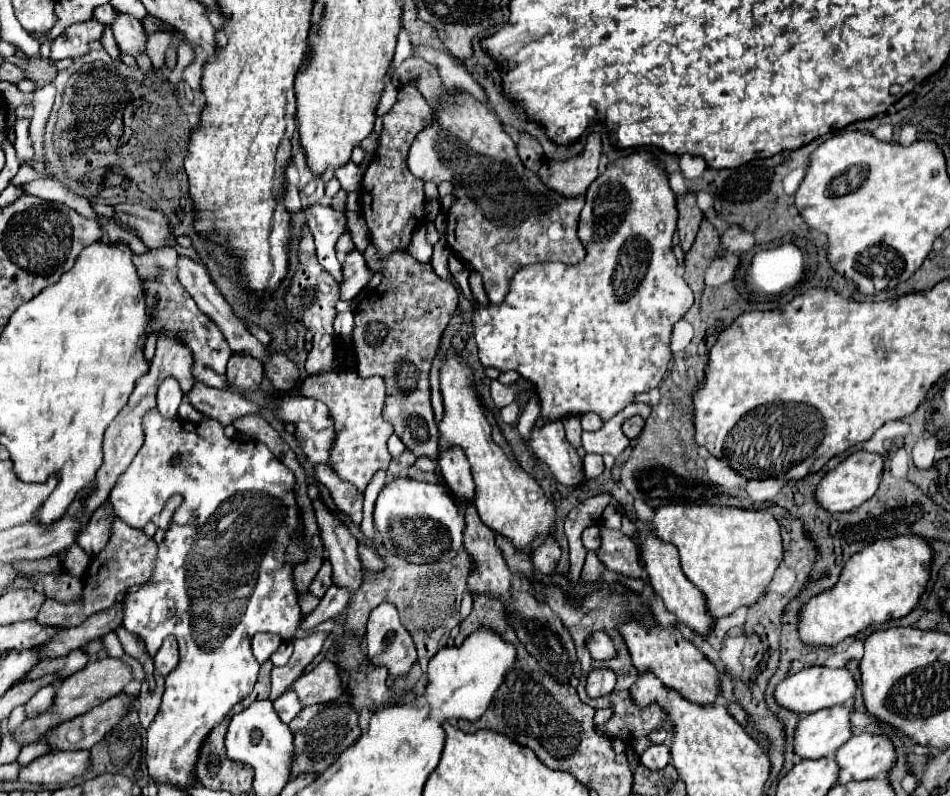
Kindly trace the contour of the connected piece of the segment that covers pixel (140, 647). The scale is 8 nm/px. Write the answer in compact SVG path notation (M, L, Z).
M122 627L122 629L118 629L116 633L118 633L118 637L120 637L120 643L122 643L122 647L124 647L126 655L130 655L130 657L134 657L134 659L138 659L138 661L142 663L144 673L146 673L146 683L148 683L148 687L150 687L150 693L154 693L154 689L156 689L154 663L152 663L152 657L148 655L148 651L146 651L144 641L142 641L140 637L136 637L134 633L126 631L124 627Z

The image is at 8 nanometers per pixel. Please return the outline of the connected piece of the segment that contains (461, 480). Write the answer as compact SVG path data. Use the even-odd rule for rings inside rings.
M446 447L440 451L438 465L448 489L462 507L462 501L470 501L474 497L474 487L476 487L472 481L470 463L466 461L466 455L458 447Z

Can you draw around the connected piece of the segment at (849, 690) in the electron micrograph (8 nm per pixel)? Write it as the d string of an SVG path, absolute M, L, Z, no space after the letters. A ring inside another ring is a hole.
M814 665L814 667L802 669L800 673L784 679L776 687L774 697L786 709L804 715L804 713L814 713L818 709L842 705L842 703L846 703L848 699L852 699L856 695L856 689L858 689L858 685L856 685L852 673L846 667L844 669L830 669L830 667L824 667L824 665Z

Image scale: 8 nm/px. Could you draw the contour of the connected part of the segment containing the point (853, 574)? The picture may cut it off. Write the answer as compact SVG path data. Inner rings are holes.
M890 537L878 539L846 563L838 583L818 597L812 597L800 615L800 639L808 645L838 645L868 625L882 625L886 621L912 613L930 581L934 549L924 537Z

